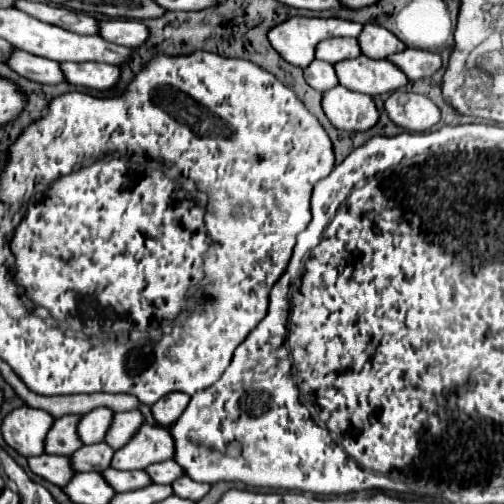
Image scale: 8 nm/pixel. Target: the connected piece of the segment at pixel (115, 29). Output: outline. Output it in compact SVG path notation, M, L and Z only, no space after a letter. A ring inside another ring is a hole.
M99 20L99 36L113 44L137 48L147 40L147 26L137 20Z

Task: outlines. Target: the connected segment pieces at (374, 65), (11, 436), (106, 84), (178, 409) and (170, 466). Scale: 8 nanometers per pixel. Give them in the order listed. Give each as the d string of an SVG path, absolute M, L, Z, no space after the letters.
M367 56L337 62L335 72L341 86L369 96L395 92L409 82L407 76L389 60L371 60Z
M21 406L11 410L1 424L3 440L21 456L39 456L43 452L43 436L51 428L51 416L43 410Z
M63 62L59 64L63 76L67 82L83 88L95 88L95 90L109 90L119 80L119 68L111 64L99 64L99 62Z
M171 392L171 396L163 396L159 404L151 406L151 414L159 426L173 424L189 404L189 396L183 396L183 392Z
M175 460L151 464L149 468L145 468L145 472L149 474L151 482L155 482L155 484L171 484L179 476L183 476L183 468L179 468L179 464L175 464Z

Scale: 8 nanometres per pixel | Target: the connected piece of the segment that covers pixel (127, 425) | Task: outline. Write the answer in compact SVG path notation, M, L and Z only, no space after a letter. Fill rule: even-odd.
M131 410L131 412L117 412L113 416L113 422L105 434L105 442L111 448L121 448L125 442L131 440L131 436L137 432L139 424L143 422L143 416L139 410Z

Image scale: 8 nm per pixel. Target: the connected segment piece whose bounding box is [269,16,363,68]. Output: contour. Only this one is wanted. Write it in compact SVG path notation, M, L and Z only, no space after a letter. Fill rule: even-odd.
M295 16L295 18L289 18L289 20L281 22L281 24L277 24L275 28L271 28L269 30L269 42L281 54L283 60L287 60L293 66L305 68L307 64L311 64L315 46L321 40L327 40L327 38L333 38L333 36L353 36L353 38L357 38L361 34L361 28L363 26L359 22L351 22L351 20L343 20L343 18L333 18L333 16L331 18Z

